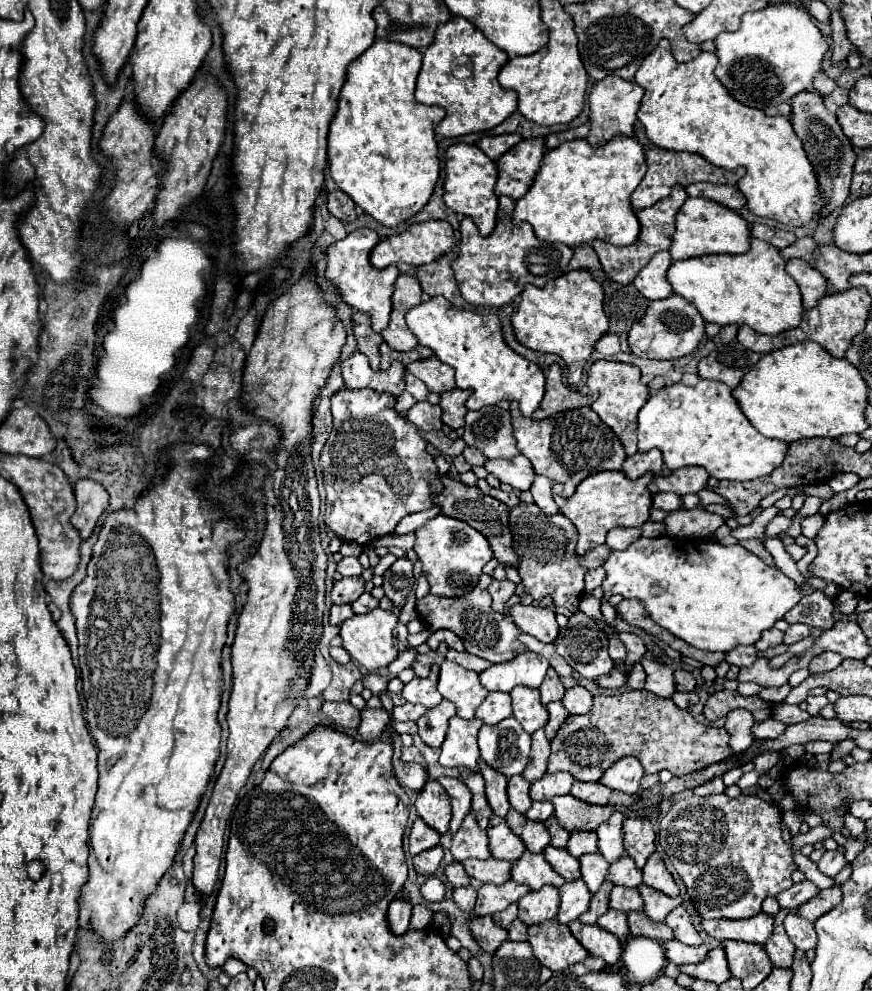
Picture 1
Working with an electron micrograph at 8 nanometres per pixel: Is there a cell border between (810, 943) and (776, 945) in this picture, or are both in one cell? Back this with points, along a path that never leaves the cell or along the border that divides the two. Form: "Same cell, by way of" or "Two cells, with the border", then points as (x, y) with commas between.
Two cells, with the border (789, 912), (788, 915), (786, 915), (783, 924), (786, 933), (790, 938), (790, 941), (794, 944), (795, 950)

